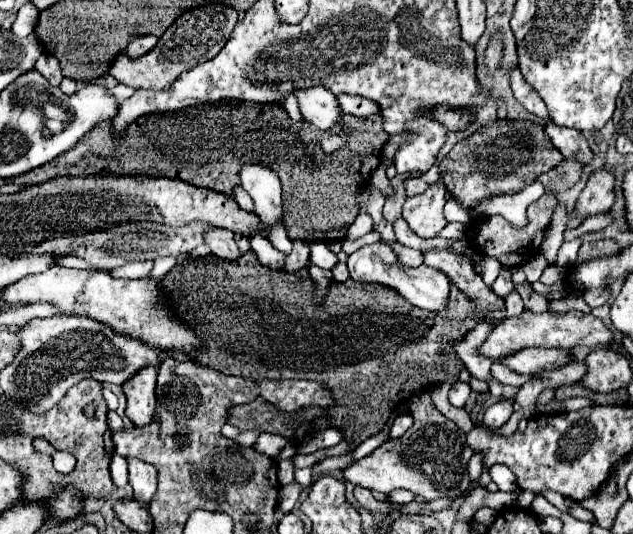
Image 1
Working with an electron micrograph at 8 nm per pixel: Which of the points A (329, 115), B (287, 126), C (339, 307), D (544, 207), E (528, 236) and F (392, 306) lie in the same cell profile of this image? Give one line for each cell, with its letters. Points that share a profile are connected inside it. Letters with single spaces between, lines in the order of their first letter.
A
B
C F
D E

